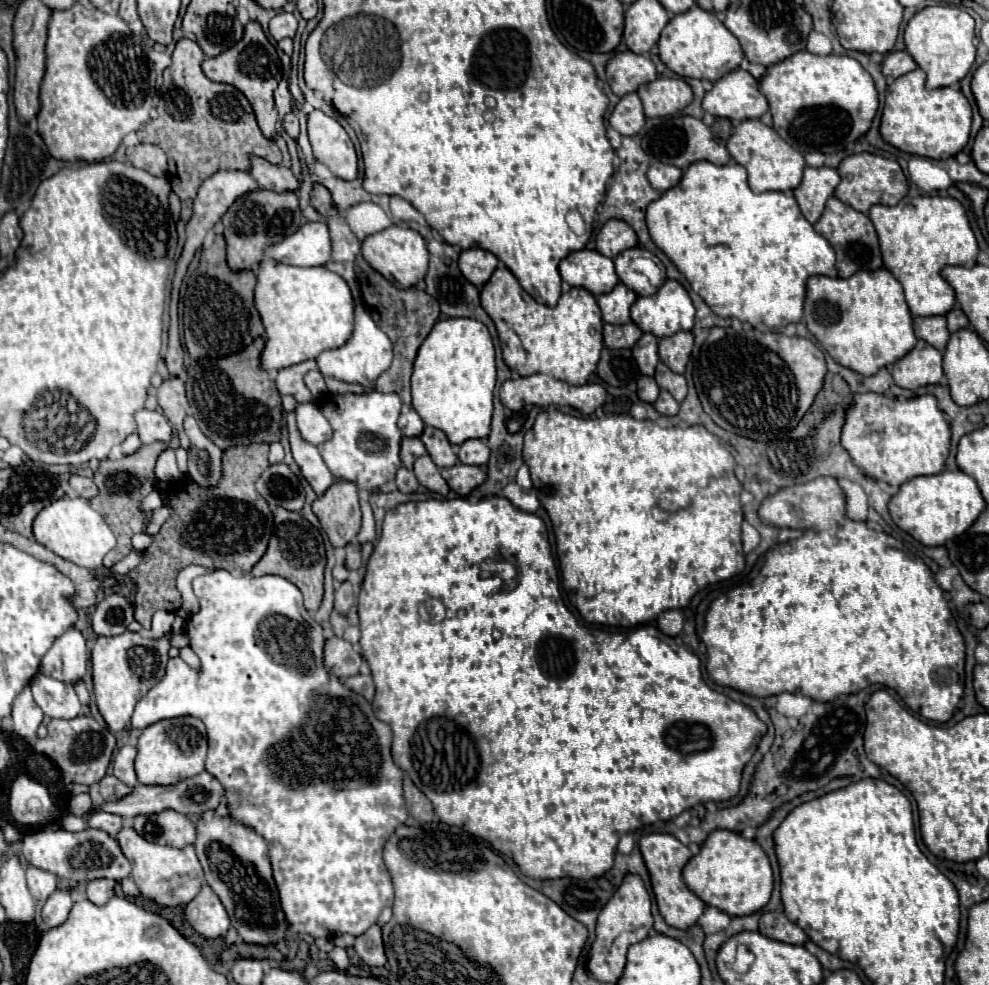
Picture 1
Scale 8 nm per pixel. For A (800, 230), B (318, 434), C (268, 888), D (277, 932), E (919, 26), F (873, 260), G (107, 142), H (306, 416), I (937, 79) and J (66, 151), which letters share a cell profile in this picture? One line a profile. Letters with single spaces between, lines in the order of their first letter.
A
B H
C D
E I
F
G J

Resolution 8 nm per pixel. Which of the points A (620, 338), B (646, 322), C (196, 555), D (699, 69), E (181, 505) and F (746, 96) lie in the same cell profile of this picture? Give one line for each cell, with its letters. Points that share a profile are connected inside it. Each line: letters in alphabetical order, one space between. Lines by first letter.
A
B
C E
D
F

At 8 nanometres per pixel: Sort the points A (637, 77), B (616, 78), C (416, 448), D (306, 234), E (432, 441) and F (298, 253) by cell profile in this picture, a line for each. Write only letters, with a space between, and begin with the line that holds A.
A B
C
D F
E

